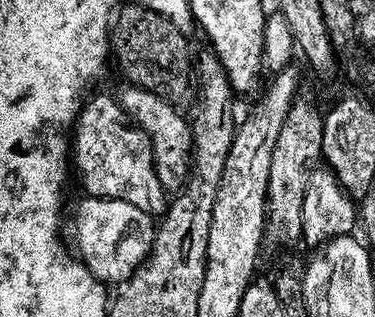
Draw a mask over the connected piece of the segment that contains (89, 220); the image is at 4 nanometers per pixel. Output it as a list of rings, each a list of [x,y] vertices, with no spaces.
[[[91,195],[85,199],[74,212],[76,255],[98,280],[110,286],[121,285],[150,255],[156,231],[155,217],[140,210],[140,206],[132,206],[132,202]]]

